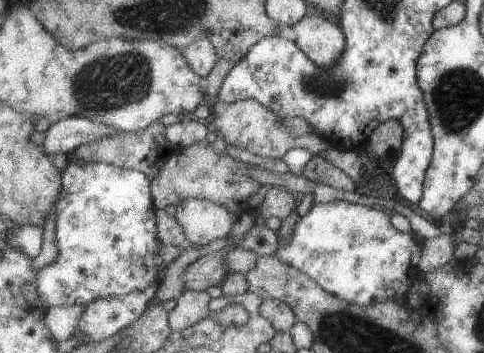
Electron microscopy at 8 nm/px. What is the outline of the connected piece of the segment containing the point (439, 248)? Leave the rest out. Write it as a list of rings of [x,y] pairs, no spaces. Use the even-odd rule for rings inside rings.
[[[444,233],[439,237],[425,240],[420,266],[418,267],[420,273],[424,276],[429,275],[431,271],[435,271],[435,269],[453,261],[453,255],[455,255],[455,249],[457,249],[457,244],[455,244],[453,235]]]

